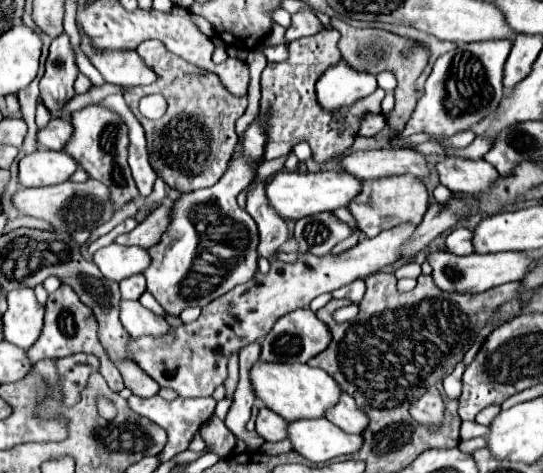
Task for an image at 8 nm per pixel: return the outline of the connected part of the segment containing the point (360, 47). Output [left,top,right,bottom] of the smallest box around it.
[330,17,430,133]

